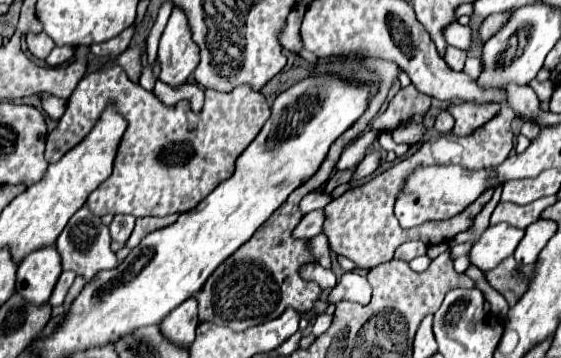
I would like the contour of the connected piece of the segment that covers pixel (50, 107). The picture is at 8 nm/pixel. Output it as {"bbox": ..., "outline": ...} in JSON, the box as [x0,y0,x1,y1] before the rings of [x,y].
{"bbox":[43,97,67,119],"outline":[[[45,97],[43,99],[43,109],[51,119],[61,119],[61,115],[65,113],[65,105],[67,105],[67,101],[63,101],[59,97]]]}

